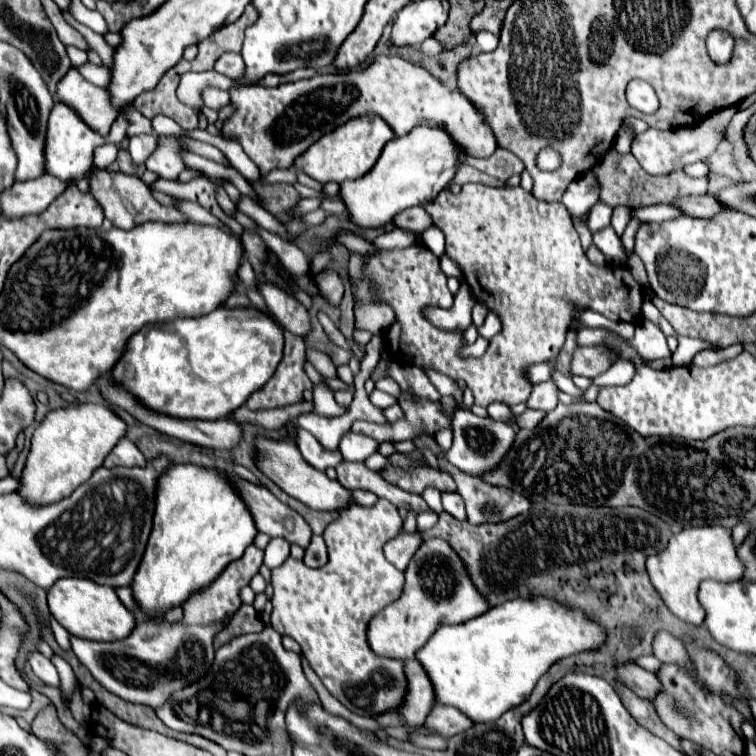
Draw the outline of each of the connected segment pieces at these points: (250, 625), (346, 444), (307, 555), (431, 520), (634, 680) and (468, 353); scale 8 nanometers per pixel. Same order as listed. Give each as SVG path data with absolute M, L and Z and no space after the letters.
M242 605L236 615L232 617L232 621L226 625L224 631L220 631L214 639L214 649L220 649L222 645L226 645L232 637L244 635L244 633L260 633L264 629L264 621L260 619L260 615L256 613L256 609L252 605Z
M344 435L340 441L340 451L344 459L354 461L354 463L364 463L370 455L378 451L378 447L380 443L366 435Z
M320 535L312 537L312 543L305 549L303 561L308 567L322 567L328 561L327 547Z
M432 511L420 513L420 515L418 515L418 529L420 529L420 531L428 531L430 527L434 527L436 519L438 519L438 515L432 513Z
M620 665L618 667L618 675L620 675L620 681L626 687L630 687L642 699L654 701L654 697L662 691L658 677L648 673L648 671L644 671L638 665Z
M478 337L474 345L460 349L460 357L482 357L486 353L486 347L488 347L488 343L482 337Z

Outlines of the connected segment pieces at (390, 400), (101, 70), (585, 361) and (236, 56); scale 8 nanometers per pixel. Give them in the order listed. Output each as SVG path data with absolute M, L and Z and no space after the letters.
M375 389L370 395L369 399L371 403L379 408L385 409L395 403L397 399L393 396Z
M86 63L86 65L82 65L78 71L80 71L90 83L94 83L94 85L98 85L98 87L108 87L108 83L110 83L110 71L108 71L106 67L96 67L96 65L92 65L92 63Z
M600 345L594 347L578 347L572 355L570 375L582 375L588 379L598 377L614 363L614 355Z
M225 53L216 62L214 70L230 79L236 79L244 73L242 63L244 61L240 53Z

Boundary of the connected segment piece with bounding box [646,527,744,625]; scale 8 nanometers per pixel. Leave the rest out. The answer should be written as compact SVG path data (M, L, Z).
M690 527L680 531L670 539L662 553L648 557L646 567L652 585L660 593L666 607L676 617L692 625L704 623L704 607L698 601L698 587L702 581L736 581L744 575L744 563L738 557L732 533L724 527Z

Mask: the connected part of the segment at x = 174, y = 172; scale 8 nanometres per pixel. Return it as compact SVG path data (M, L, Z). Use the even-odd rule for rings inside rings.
M162 135L158 137L156 151L148 157L146 167L150 171L156 171L162 179L176 179L180 171L186 167L182 161L182 153L188 151L188 147L182 143L182 139L188 137L182 135Z

